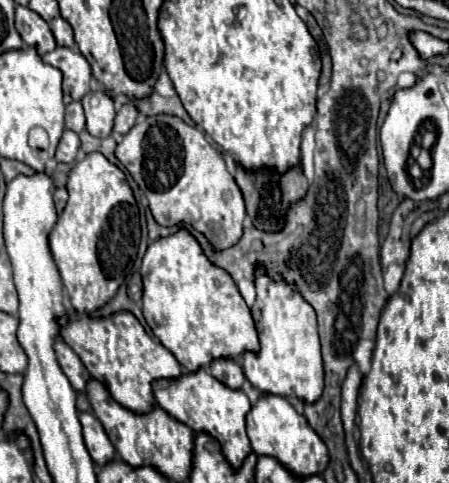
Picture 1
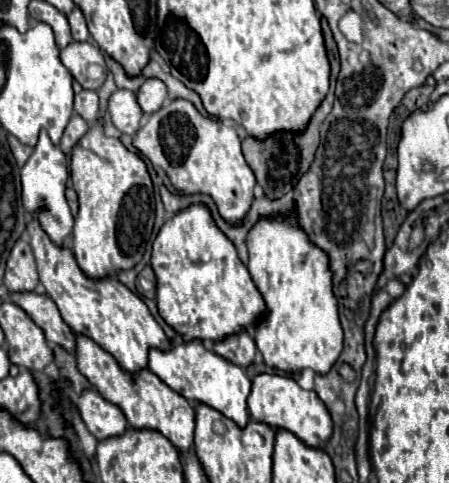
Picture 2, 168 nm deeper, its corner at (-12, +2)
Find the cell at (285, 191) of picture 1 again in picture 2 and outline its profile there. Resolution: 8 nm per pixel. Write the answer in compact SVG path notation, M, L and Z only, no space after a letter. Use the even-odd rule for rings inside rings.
M322 32L324 34L324 42L326 42L326 52L328 52L328 60L330 60L330 90L326 94L326 98L322 100L322 104L318 106L318 110L314 112L314 116L310 118L310 124L300 130L300 132L274 132L270 136L266 136L264 140L258 140L258 138L250 138L246 136L244 142L242 142L242 150L244 150L244 156L246 156L246 162L250 164L250 168L254 170L256 174L256 180L258 184L264 188L264 194L270 196L270 198L278 198L282 194L286 194L300 178L302 174L308 170L308 166L312 164L312 158L314 158L314 152L316 152L316 146L320 142L318 138L318 130L320 130L320 124L322 120L330 114L332 110L332 102L334 102L334 84L336 84L336 76L340 72L340 58L338 58L338 48L336 48L336 42L332 38L332 32Z

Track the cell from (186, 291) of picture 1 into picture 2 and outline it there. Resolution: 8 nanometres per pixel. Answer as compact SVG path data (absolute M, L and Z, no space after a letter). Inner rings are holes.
M190 204L162 224L152 244L150 264L158 280L156 302L160 316L184 340L224 340L256 324L266 312L262 294L238 258L236 246L216 226L206 204Z

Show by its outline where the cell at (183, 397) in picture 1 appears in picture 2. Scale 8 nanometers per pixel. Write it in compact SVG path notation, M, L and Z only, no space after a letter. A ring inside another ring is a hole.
M190 340L190 342L182 342L182 344L170 342L168 350L150 348L148 368L164 384L168 384L172 390L182 394L184 398L208 404L210 408L232 418L238 426L246 426L246 422L250 418L248 410L246 410L246 400L250 394L250 378L238 364L232 364L226 358L220 358L212 350L204 348L202 340Z

